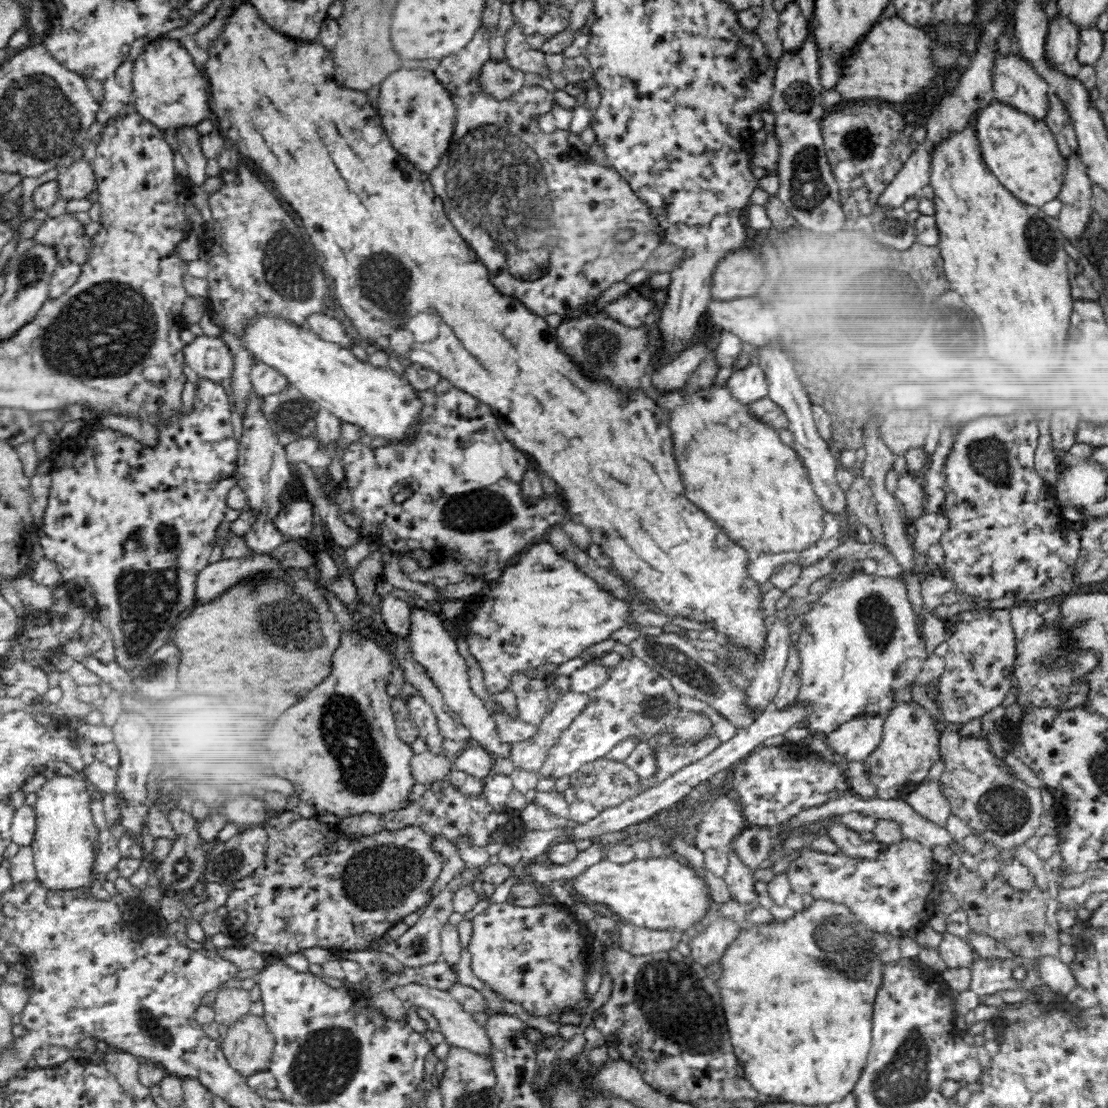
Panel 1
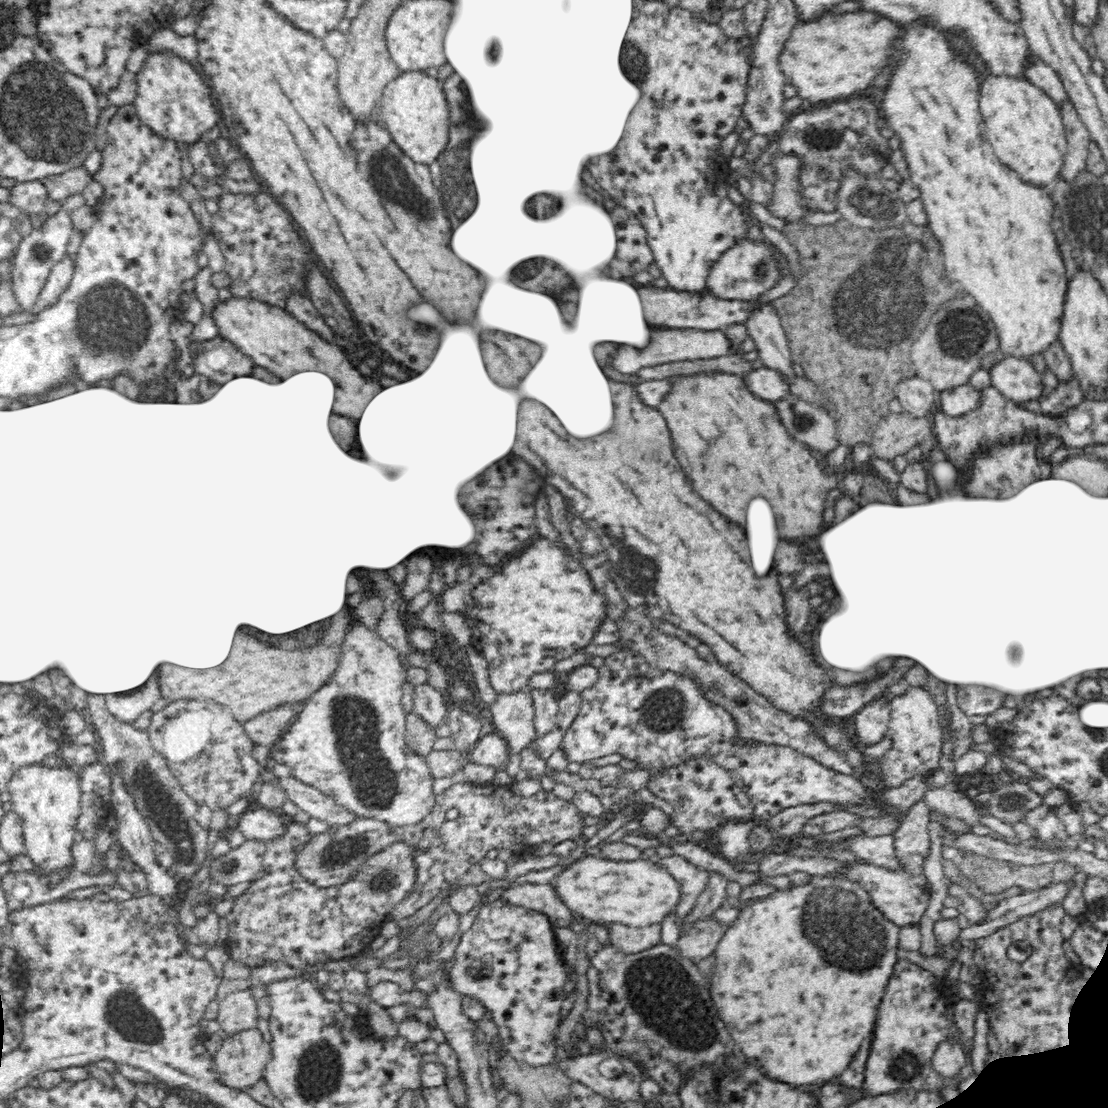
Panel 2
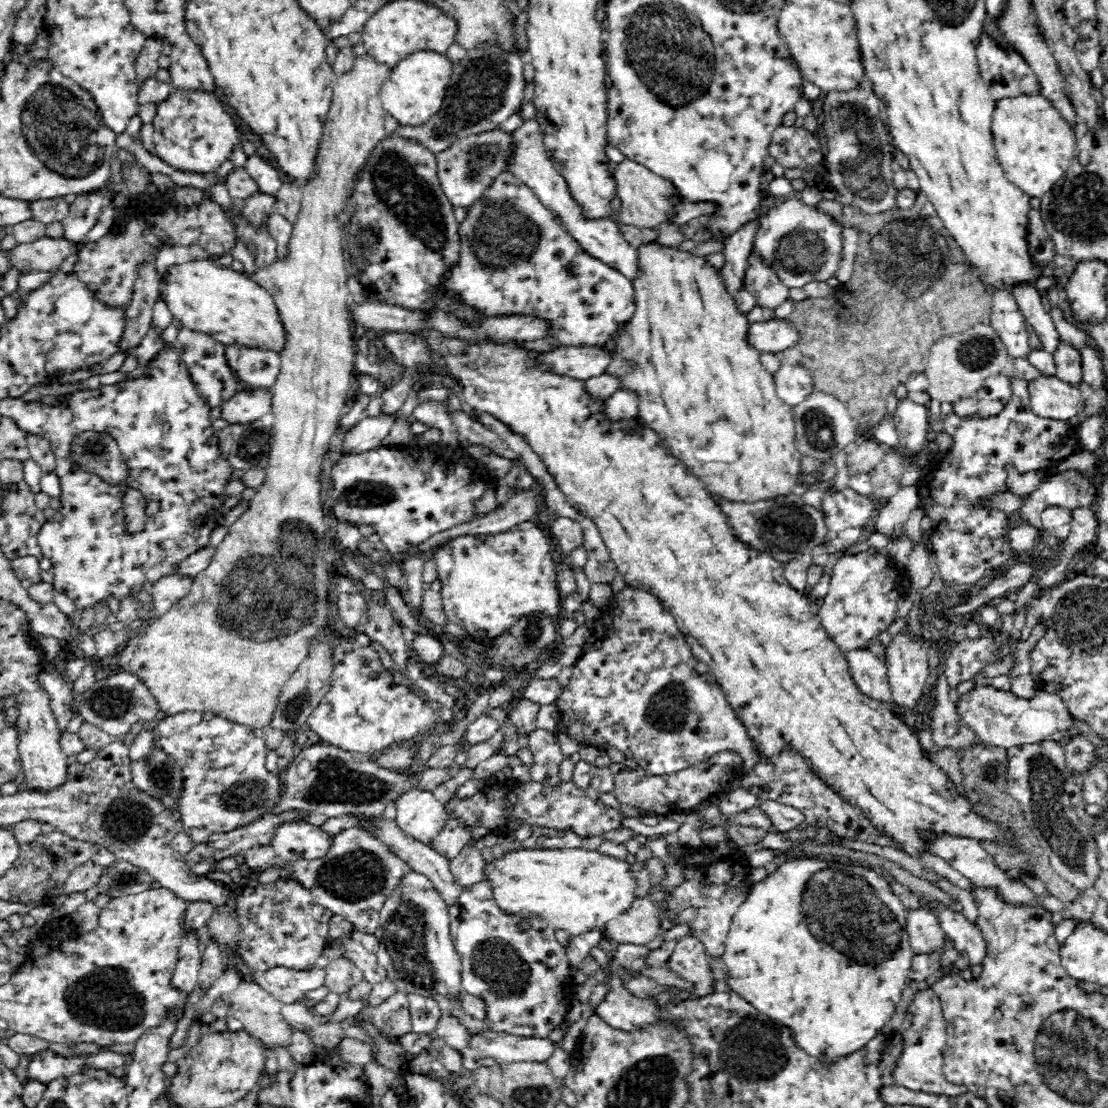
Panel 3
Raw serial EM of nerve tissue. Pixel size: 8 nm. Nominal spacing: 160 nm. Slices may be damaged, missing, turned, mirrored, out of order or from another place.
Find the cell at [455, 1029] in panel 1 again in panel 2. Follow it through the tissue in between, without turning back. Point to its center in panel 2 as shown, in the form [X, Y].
[387, 993]

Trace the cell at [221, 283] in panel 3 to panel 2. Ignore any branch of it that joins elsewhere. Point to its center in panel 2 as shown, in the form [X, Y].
[275, 340]

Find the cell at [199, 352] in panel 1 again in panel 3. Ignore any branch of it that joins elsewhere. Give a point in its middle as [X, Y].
[261, 367]

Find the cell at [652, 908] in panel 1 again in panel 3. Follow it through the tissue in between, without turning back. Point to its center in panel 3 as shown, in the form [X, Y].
[576, 890]

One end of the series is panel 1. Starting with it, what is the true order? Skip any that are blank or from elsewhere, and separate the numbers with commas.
1, 2, 3

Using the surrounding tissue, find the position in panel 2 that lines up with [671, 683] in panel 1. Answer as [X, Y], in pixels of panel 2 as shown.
[675, 682]

